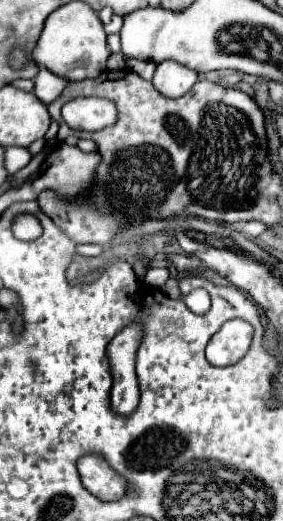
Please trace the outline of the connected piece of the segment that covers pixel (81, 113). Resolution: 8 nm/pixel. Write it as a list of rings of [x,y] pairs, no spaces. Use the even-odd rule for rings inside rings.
[[[103,99],[103,105],[67,103],[63,106],[61,114],[71,128],[101,130],[115,122],[115,110],[117,109],[112,101]]]

